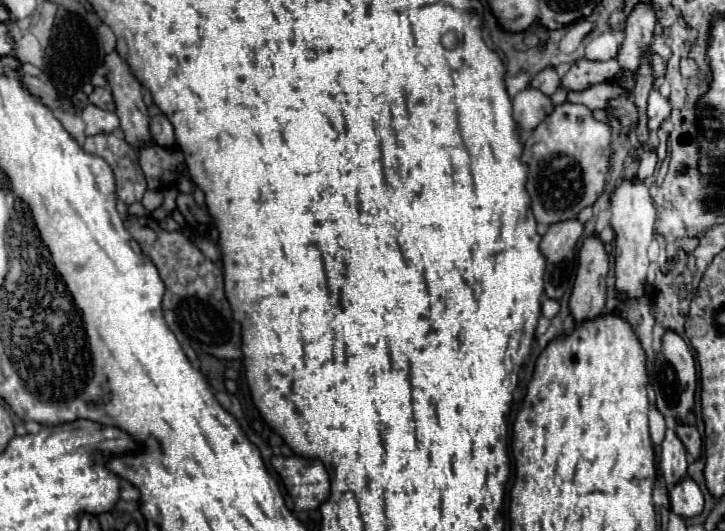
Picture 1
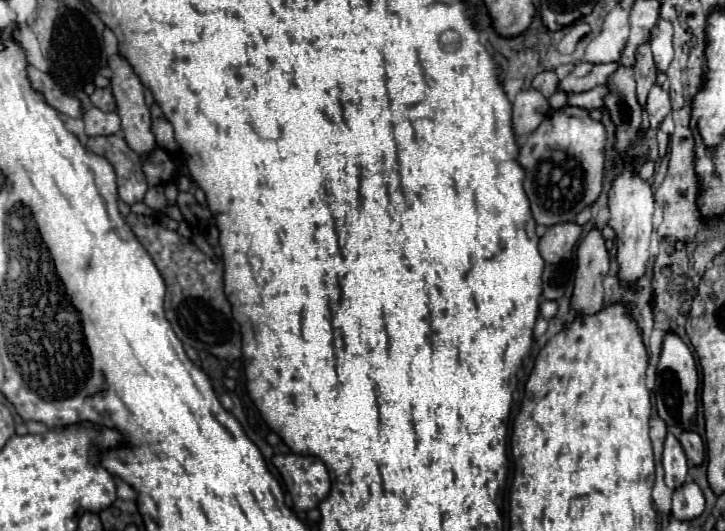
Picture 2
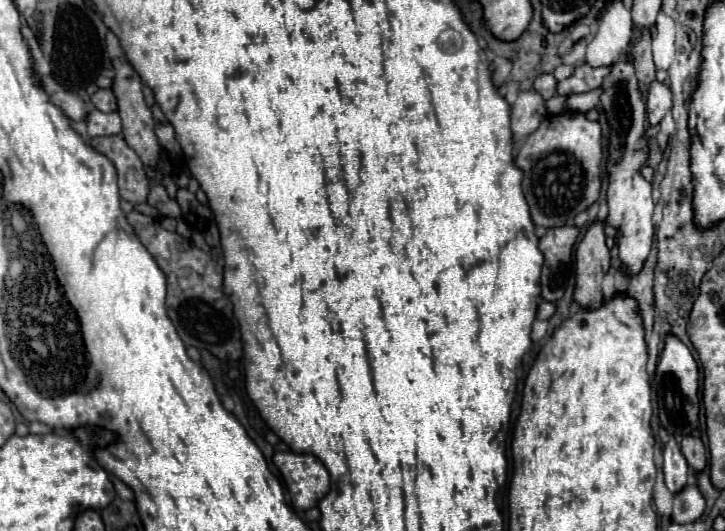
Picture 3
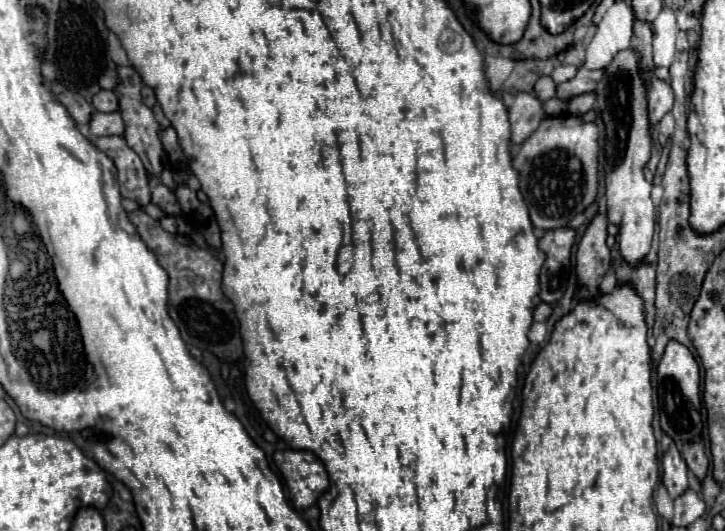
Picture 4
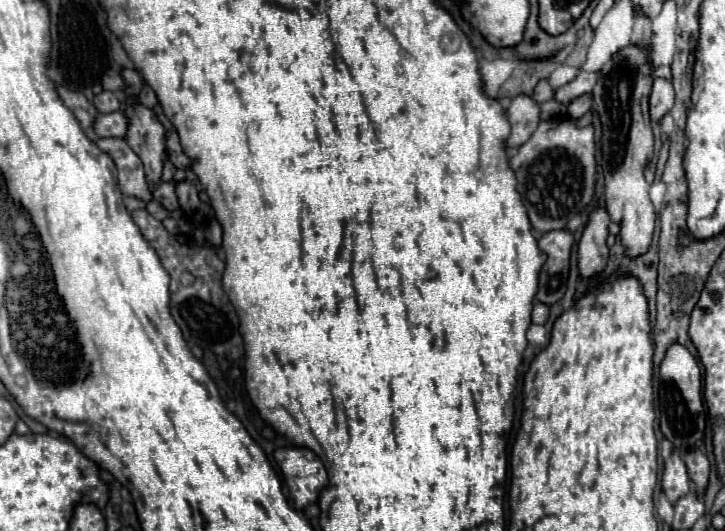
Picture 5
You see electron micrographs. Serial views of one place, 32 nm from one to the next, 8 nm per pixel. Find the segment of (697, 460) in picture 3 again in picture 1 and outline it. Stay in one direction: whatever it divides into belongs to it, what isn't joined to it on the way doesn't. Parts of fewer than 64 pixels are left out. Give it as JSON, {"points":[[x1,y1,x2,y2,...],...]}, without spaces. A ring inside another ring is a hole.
{"points":[[678,424,676,432,678,432,678,438,684,442,688,454,692,458,698,458,700,456,700,448,702,448,702,440,700,440,698,430,692,424]]}

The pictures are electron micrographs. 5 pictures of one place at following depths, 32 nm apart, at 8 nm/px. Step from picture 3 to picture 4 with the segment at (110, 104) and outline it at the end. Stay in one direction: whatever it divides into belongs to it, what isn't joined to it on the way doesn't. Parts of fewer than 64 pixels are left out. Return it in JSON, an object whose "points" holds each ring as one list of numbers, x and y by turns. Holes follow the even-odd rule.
{"points":[[100,90,92,96,92,104,98,112,116,112,118,110,118,96,112,90]]}

